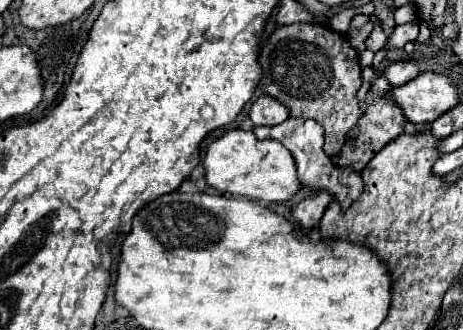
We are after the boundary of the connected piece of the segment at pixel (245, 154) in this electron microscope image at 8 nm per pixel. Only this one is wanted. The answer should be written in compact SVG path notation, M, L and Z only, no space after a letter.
M242 129L226 131L222 137L218 137L206 147L202 165L206 169L204 173L206 183L224 195L244 197L262 203L276 203L276 201L288 201L300 189L296 177L296 165L294 159L290 157L290 151L280 141L256 139L252 131Z

